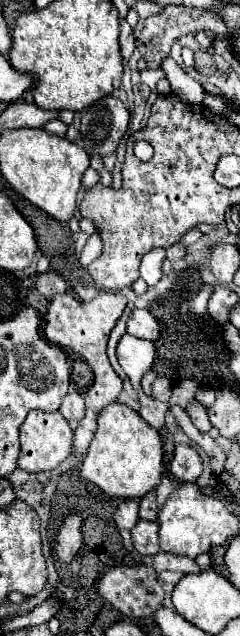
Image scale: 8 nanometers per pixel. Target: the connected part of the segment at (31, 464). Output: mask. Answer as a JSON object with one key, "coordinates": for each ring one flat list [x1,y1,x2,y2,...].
{"coordinates":[[30,411,24,425,20,427,18,469,24,469,28,473,40,473,40,471,54,469,56,465,60,465,70,455,72,439,74,439,74,433,72,433,68,421,58,411,56,413]]}

